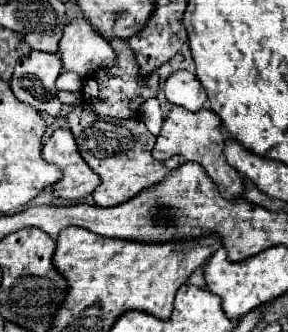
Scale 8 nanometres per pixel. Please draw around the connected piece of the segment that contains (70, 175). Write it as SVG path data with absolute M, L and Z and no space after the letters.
M59 128L49 136L41 150L41 156L45 162L59 166L63 172L61 180L51 186L53 196L57 198L77 202L101 184L99 176L91 172L91 168L79 156L75 138L71 132L67 132L67 128Z

